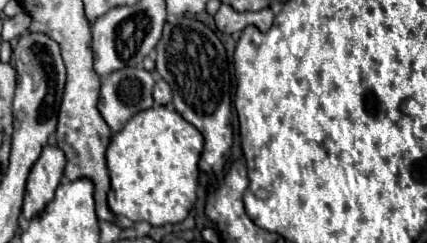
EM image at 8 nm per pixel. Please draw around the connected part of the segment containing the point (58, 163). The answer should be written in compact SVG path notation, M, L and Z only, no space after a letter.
M47 145L41 153L41 157L35 161L29 179L27 179L27 191L25 191L25 201L21 215L29 221L37 217L49 199L53 199L55 189L61 181L65 167L65 155L59 147Z

